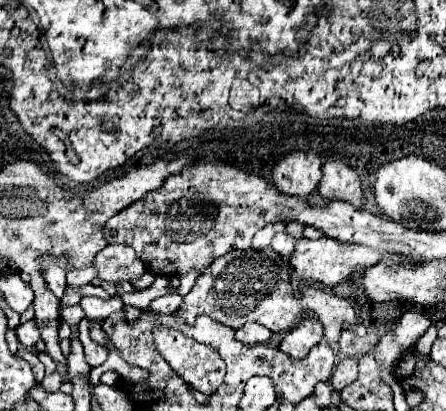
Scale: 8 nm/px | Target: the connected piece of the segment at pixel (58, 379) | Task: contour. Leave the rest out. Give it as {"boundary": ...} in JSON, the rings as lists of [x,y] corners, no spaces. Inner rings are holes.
{"boundary":[[[55,371],[51,375],[45,376],[41,381],[42,387],[48,392],[58,391],[63,382],[62,376]]]}

